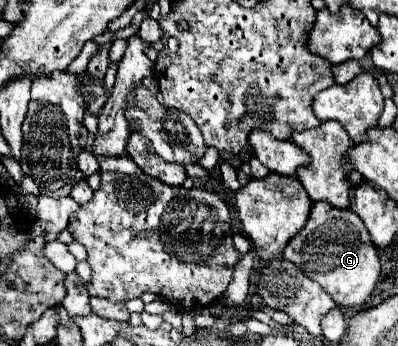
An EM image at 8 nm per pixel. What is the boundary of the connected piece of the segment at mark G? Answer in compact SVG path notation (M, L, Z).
M315 202L311 206L305 228L297 232L295 238L291 238L283 258L291 260L299 270L303 270L307 278L321 284L321 288L337 302L337 306L347 308L367 302L381 272L377 250L361 218L349 208L339 210L323 202Z

